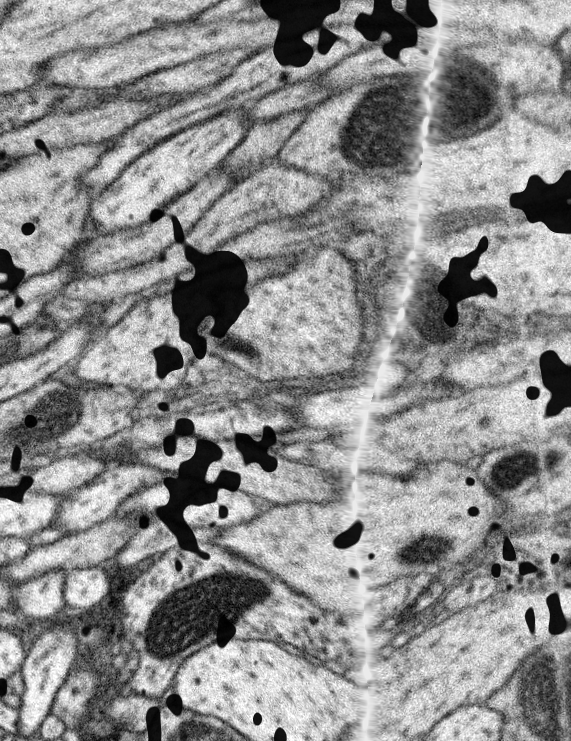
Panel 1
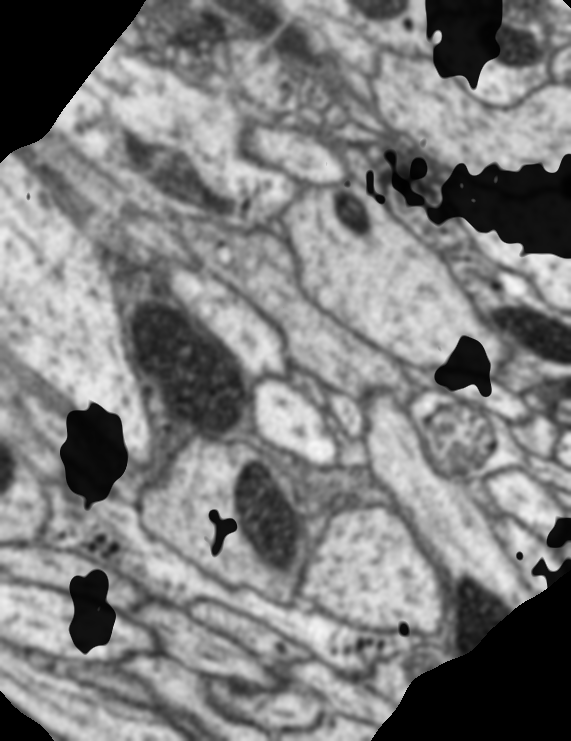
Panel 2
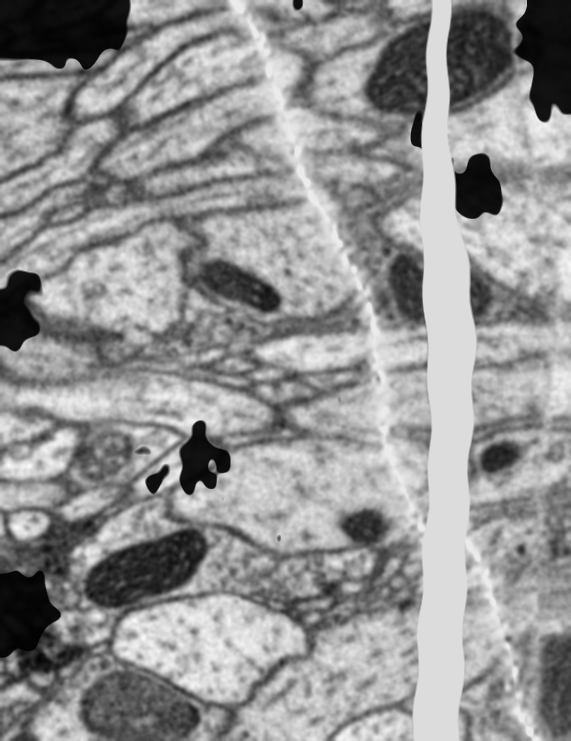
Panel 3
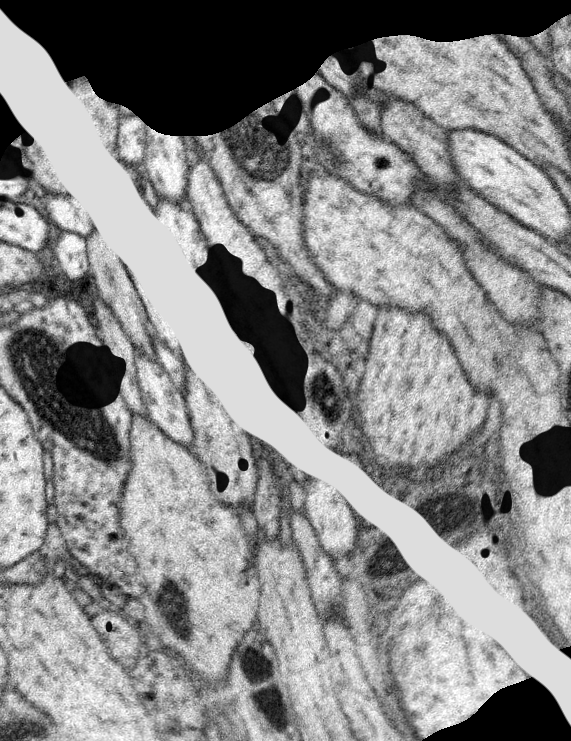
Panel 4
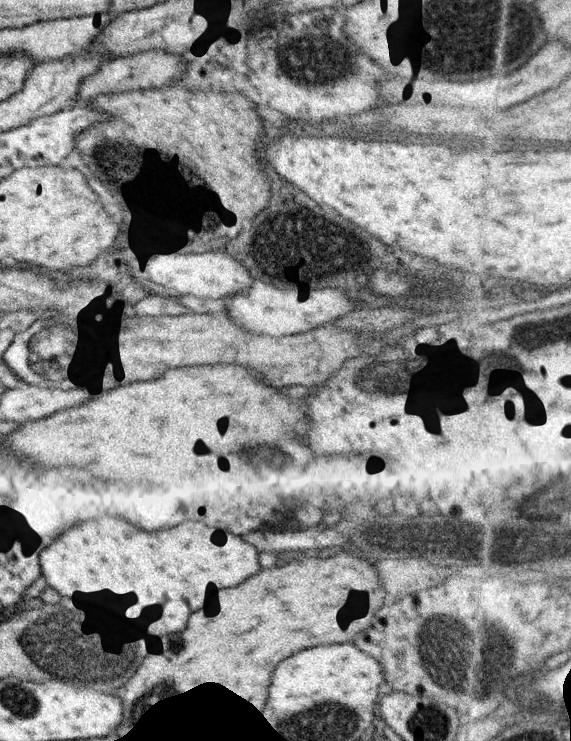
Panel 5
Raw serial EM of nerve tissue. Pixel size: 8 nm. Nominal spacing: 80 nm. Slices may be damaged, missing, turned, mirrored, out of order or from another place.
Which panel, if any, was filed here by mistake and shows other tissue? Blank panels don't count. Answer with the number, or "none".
none

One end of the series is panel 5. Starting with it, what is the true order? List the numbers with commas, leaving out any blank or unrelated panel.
5, 2, 3, 1, 4

